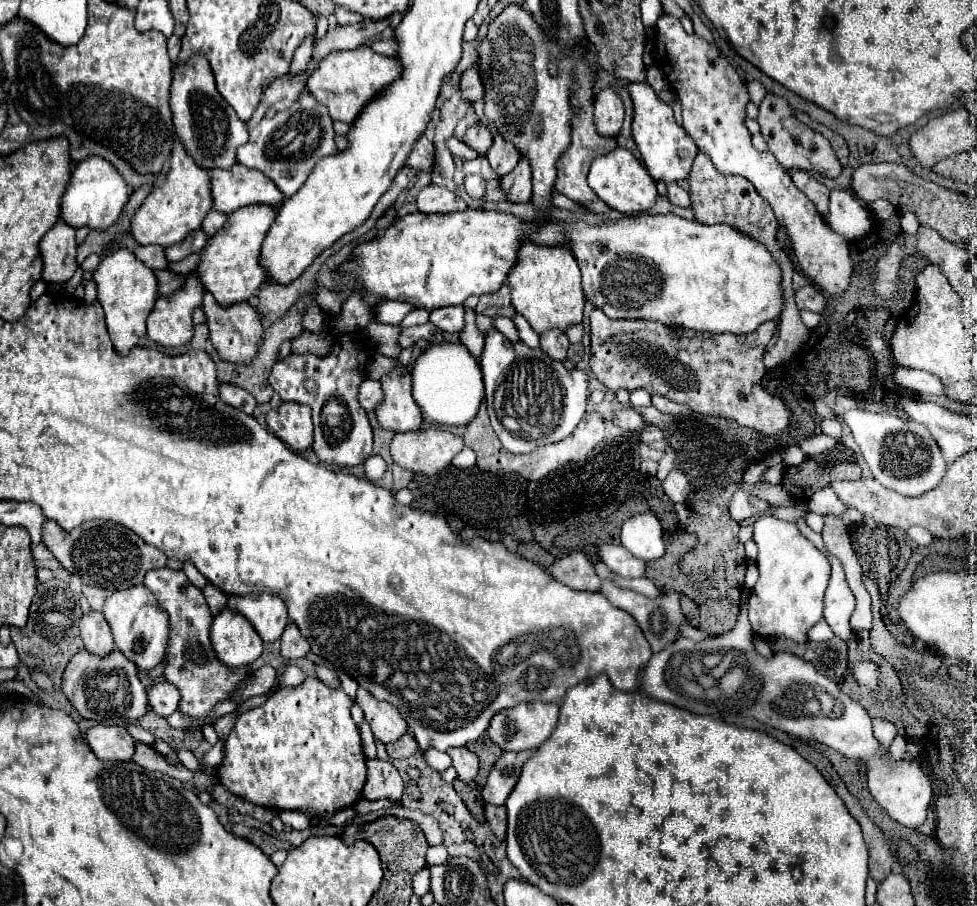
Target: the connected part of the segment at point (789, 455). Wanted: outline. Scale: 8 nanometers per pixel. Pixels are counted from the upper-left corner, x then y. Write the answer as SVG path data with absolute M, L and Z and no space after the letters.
M787 444L783 450L781 450L781 458L787 466L799 466L803 460L805 460L805 454L803 450L799 448L799 444Z

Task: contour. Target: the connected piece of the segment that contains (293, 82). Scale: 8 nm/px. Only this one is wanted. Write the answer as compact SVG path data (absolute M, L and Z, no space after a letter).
M303 70L301 74L285 74L281 78L277 78L265 92L263 92L263 100L259 102L255 114L253 114L253 120L247 122L247 128L251 130L255 124L261 122L261 118L267 114L267 110L285 110L289 108L289 104L305 90L307 86L307 72Z

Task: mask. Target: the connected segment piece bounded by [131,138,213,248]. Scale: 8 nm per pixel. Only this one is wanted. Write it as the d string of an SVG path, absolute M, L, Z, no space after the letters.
M175 138L169 172L155 182L151 194L139 206L139 210L131 222L131 234L143 246L157 244L157 246L165 248L165 246L183 242L189 232L199 230L201 222L209 210L213 210L211 174L201 170L193 162L193 158L185 152L183 144L179 144L179 140Z

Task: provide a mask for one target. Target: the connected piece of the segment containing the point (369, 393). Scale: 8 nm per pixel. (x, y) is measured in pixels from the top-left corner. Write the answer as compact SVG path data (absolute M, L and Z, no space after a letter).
M365 380L359 388L359 402L367 412L375 412L375 408L383 402L383 390L379 380Z

